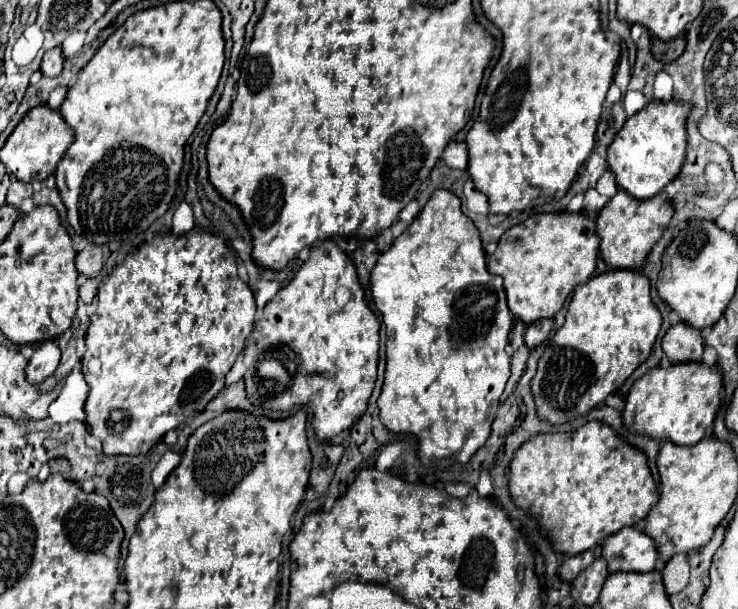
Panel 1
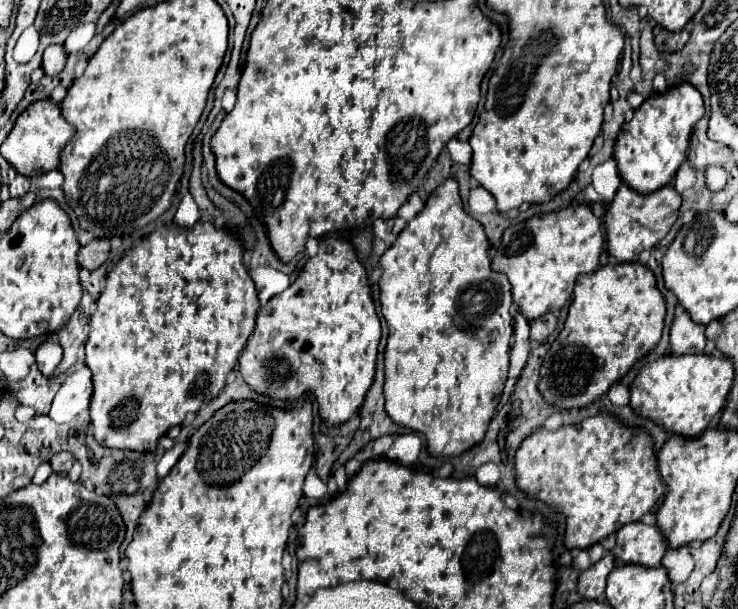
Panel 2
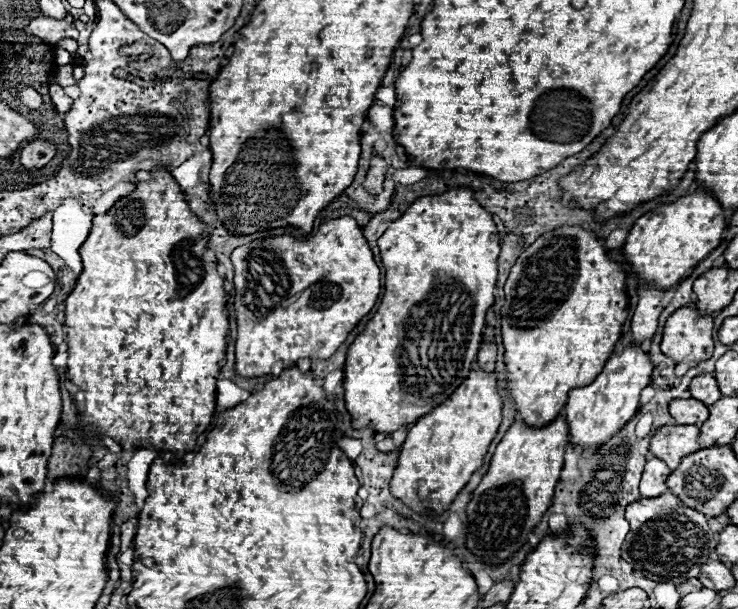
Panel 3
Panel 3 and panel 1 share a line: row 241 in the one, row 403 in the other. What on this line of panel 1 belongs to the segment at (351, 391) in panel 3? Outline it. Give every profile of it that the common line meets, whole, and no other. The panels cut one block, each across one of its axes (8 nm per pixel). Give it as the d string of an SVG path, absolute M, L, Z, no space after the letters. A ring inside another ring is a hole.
M444 188L434 190L432 198L426 202L422 212L414 218L414 222L390 244L388 250L384 250L380 254L380 258L372 270L372 296L374 296L374 302L380 310L380 314L382 314L382 322L386 326L386 378L384 378L382 394L378 398L380 418L382 418L384 426L388 426L388 430L394 434L416 436L420 442L418 454L426 454L430 462L448 458L448 460L466 464L470 460L470 456L488 440L490 426L492 426L496 408L500 404L500 396L504 392L506 380L510 378L510 356L506 354L506 344L510 338L510 330L514 326L514 316L506 304L506 290L504 290L502 278L488 272L486 252L482 248L480 232L474 226L474 222L468 216L464 216L464 212L460 208L460 198L452 190L444 190Z

